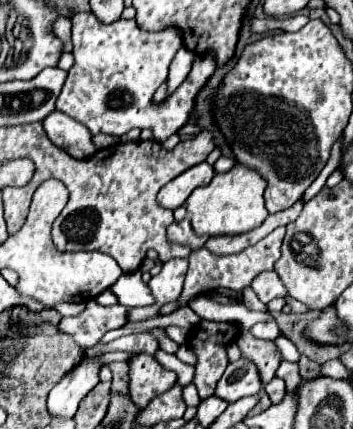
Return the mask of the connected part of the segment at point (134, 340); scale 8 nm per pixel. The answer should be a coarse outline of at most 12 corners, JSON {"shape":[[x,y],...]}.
{"shape":[[149,333],[121,336],[109,344],[97,344],[85,354],[147,352],[159,350]]}

